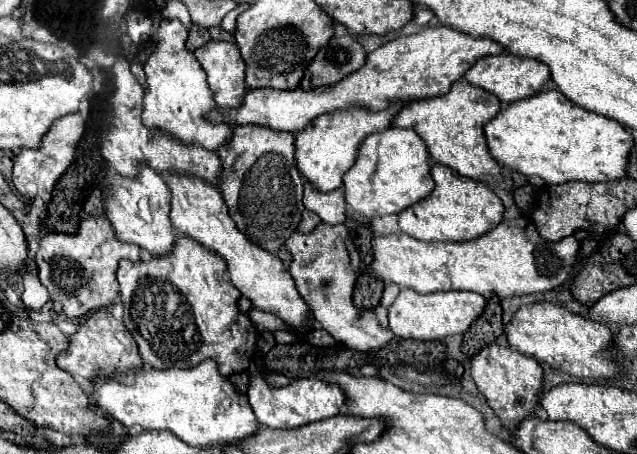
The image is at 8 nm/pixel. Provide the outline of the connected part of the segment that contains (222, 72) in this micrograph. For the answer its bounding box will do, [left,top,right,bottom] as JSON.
[194,40,246,108]

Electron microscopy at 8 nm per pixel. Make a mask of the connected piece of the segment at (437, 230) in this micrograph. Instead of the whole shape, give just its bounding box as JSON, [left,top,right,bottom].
[398,164,504,242]

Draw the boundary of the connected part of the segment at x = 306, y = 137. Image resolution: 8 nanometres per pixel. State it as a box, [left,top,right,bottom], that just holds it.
[294,104,404,192]

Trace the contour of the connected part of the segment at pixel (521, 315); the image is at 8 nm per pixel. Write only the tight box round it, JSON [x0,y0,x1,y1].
[506,302,618,378]

